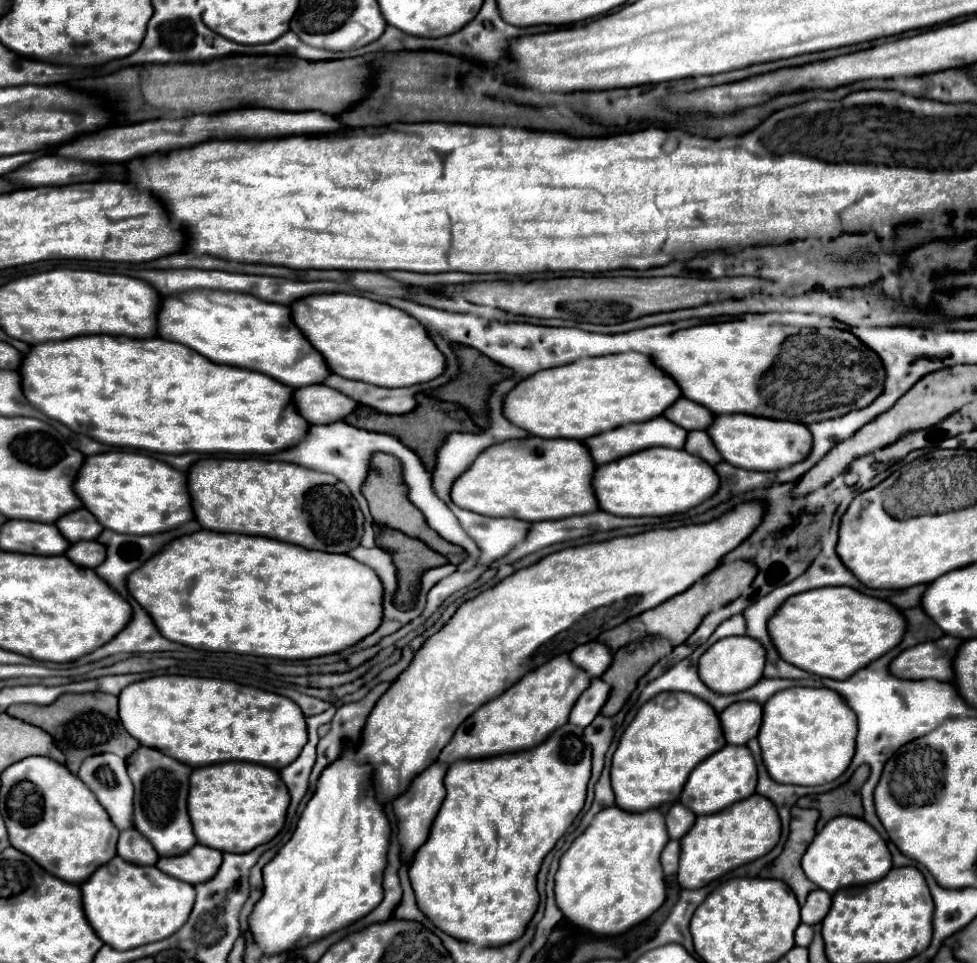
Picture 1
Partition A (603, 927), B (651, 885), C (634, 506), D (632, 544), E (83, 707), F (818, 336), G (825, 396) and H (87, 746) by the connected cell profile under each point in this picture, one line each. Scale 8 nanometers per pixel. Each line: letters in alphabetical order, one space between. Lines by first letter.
A B
C
D
E H
F G

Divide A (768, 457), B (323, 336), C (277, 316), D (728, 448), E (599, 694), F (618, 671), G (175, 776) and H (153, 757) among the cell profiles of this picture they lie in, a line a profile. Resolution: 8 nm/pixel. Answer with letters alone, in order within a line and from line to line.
A D
B
C
E
F
G H

